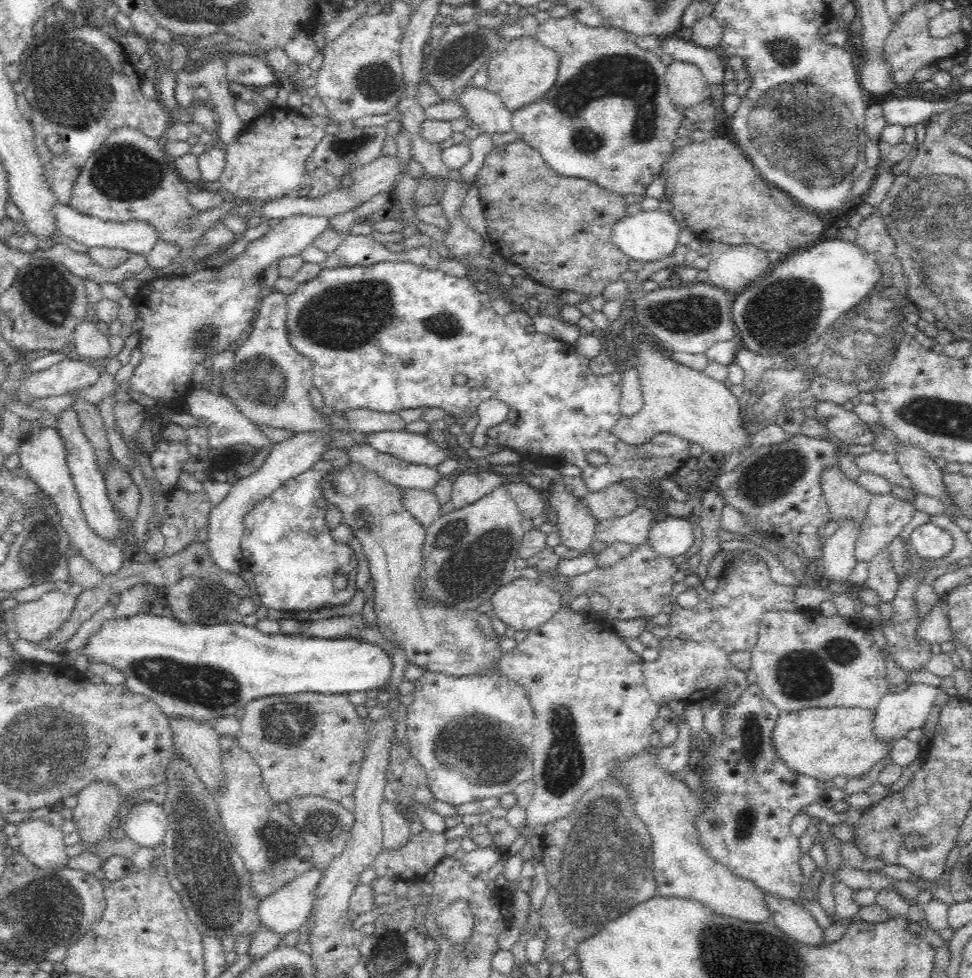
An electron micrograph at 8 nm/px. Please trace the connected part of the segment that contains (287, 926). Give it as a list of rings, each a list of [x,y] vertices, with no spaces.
[[[312,862],[308,872],[262,900],[258,908],[260,926],[278,932],[282,938],[290,932],[302,930],[310,918],[310,912],[314,910],[314,892],[318,892],[322,878],[324,874],[316,868],[316,862]]]

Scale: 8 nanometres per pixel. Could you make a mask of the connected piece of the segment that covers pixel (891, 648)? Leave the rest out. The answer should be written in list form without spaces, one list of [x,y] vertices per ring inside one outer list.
[[[920,572],[918,576],[906,580],[906,582],[902,582],[902,584],[898,586],[898,592],[896,592],[896,596],[894,596],[894,602],[892,602],[894,614],[892,614],[892,618],[882,626],[884,636],[886,636],[886,650],[894,656],[894,662],[898,664],[898,668],[902,668],[904,672],[910,672],[910,674],[912,674],[912,672],[918,672],[918,670],[922,670],[922,668],[926,668],[928,660],[934,656],[934,654],[932,654],[932,644],[924,642],[924,640],[916,634],[916,630],[918,630],[918,626],[920,626],[920,622],[922,622],[922,620],[918,620],[918,614],[916,614],[918,608],[914,606],[916,588],[918,588],[918,584],[920,584],[920,578],[922,578],[922,572]]]

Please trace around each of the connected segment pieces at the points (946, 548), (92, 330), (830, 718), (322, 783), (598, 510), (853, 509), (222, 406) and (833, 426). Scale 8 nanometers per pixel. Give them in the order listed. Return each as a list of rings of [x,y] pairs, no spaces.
[[[922,524],[912,532],[912,546],[916,554],[928,562],[928,560],[944,560],[954,550],[954,538],[948,530],[936,526],[936,524]]]
[[[84,318],[78,326],[76,332],[72,336],[74,340],[74,352],[76,356],[80,356],[80,360],[84,358],[110,358],[110,342],[108,336],[104,336],[96,322],[90,318]]]
[[[806,708],[798,712],[780,712],[774,726],[774,750],[780,760],[796,774],[810,776],[824,786],[832,784],[834,778],[862,778],[868,774],[878,762],[892,756],[892,748],[888,742],[882,742],[874,734],[874,712],[864,708]]]
[[[300,692],[288,696],[266,696],[252,700],[244,708],[240,736],[236,744],[240,750],[256,762],[262,772],[262,782],[266,794],[276,806],[288,804],[292,798],[326,798],[330,802],[342,802],[342,798],[356,794],[360,780],[360,768],[368,752],[368,732],[374,722],[360,718],[356,714],[356,698],[348,694],[320,694],[320,692]]]
[[[612,484],[600,492],[590,492],[584,498],[584,504],[598,522],[604,522],[604,520],[612,520],[612,518],[618,520],[632,514],[642,504],[642,500],[634,496],[634,492],[628,490],[626,486]]]
[[[838,466],[824,468],[824,474],[820,476],[824,500],[828,504],[830,518],[840,522],[844,518],[854,518],[858,530],[864,524],[866,510],[870,500],[874,498],[866,488],[858,486],[858,482],[850,482],[844,472]]]
[[[198,386],[192,388],[190,394],[186,396],[186,404],[188,404],[188,414],[190,414],[194,420],[198,420],[200,424],[204,424],[204,426],[208,428],[208,436],[210,436],[210,440],[208,440],[208,450],[226,450],[226,448],[232,448],[232,446],[250,446],[250,448],[262,452],[264,448],[268,450],[268,448],[274,446],[274,444],[264,436],[264,432],[262,432],[258,426],[250,424],[250,422],[238,412],[238,408],[226,400],[224,394],[212,392],[208,386],[204,386],[204,388],[198,388]]]
[[[834,402],[814,404],[814,420],[820,422],[832,436],[854,446],[872,446],[874,432],[866,426],[856,412],[848,412]]]

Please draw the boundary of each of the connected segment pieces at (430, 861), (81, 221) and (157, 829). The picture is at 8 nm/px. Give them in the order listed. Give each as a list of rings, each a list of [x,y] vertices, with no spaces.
[[[422,830],[420,834],[410,836],[410,840],[400,850],[390,850],[386,858],[380,858],[376,864],[376,874],[380,878],[390,878],[396,882],[422,880],[446,858],[448,842],[450,840],[446,838],[446,832],[432,834],[428,830]]]
[[[58,204],[54,206],[54,218],[56,218],[56,228],[58,234],[64,238],[72,238],[78,244],[84,244],[88,248],[98,248],[98,246],[106,246],[106,248],[122,248],[128,250],[130,254],[144,254],[148,256],[148,252],[160,242],[160,234],[156,232],[154,226],[150,226],[148,222],[142,220],[130,220],[130,222],[104,222],[100,218],[94,216],[86,216],[74,208],[70,208],[68,204]]]
[[[140,802],[126,814],[124,834],[144,848],[158,848],[164,844],[168,832],[168,816],[162,806],[154,802]]]

